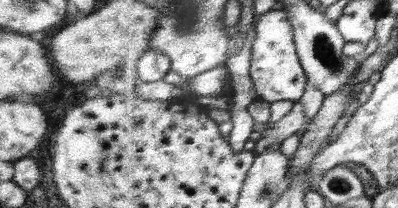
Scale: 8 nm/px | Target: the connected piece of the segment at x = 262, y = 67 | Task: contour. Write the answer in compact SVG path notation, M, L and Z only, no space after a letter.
M274 30L274 42L272 42L272 58L252 60L251 74L255 80L255 88L260 100L279 102L280 100L300 101L306 94L309 86L309 78L302 65L302 60L296 45L296 30Z

